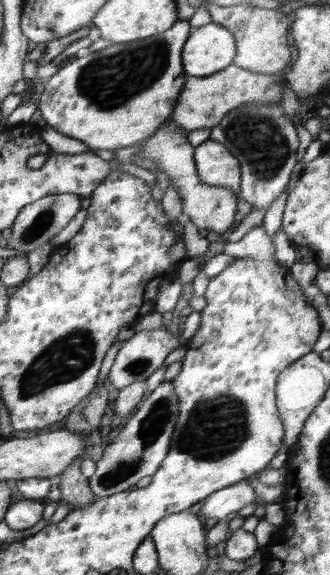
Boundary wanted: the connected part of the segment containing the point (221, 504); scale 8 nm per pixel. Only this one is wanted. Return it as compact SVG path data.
M240 481L240 483L232 484L230 487L214 492L202 502L204 506L200 514L208 519L219 521L233 512L238 512L242 508L252 505L252 503L260 503L256 508L256 517L254 517L255 520L260 520L260 516L264 517L266 513L267 505L246 481Z

